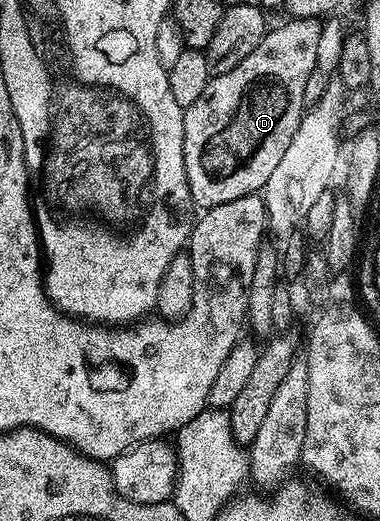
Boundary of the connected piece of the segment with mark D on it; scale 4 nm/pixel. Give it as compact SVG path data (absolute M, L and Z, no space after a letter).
M288 18L285 21L277 28L269 27L262 42L258 42L253 52L246 54L246 58L242 58L234 70L213 75L206 90L202 90L193 104L184 109L186 178L193 205L197 209L207 210L222 202L234 202L234 198L257 195L266 182L270 182L270 174L274 174L282 154L286 154L294 138L294 130L298 130L298 122L306 111L303 100L305 83L310 72L316 68L321 21L316 18Z

